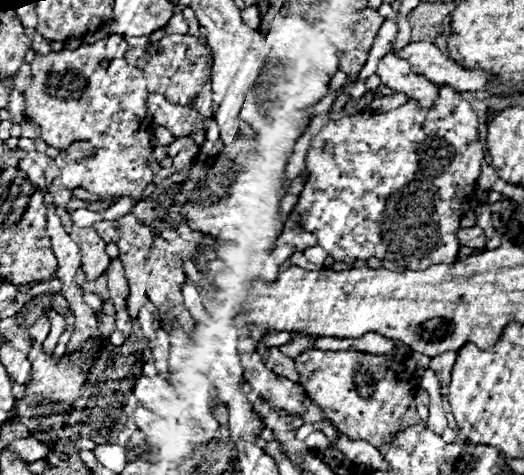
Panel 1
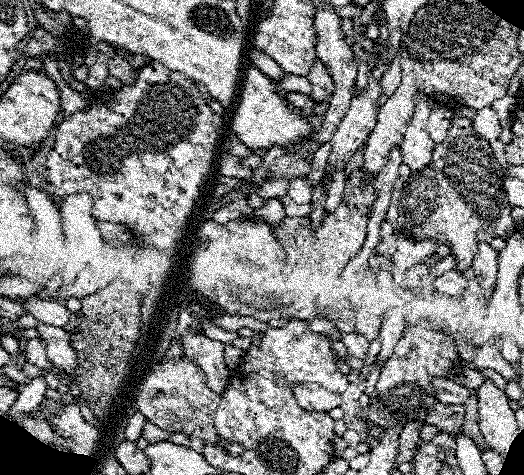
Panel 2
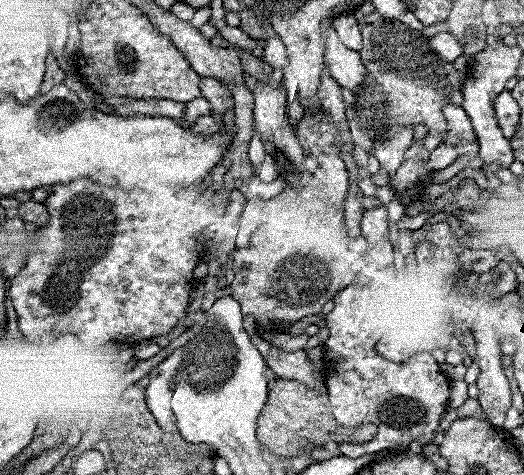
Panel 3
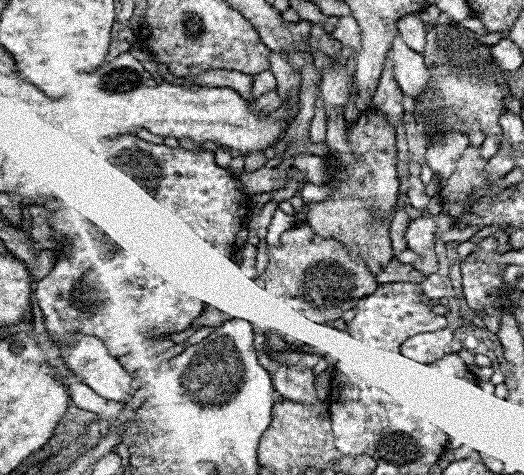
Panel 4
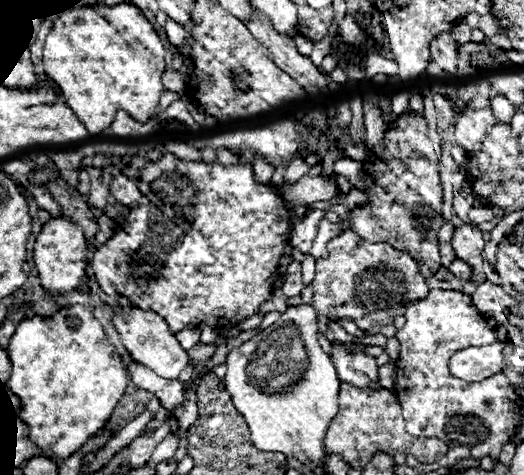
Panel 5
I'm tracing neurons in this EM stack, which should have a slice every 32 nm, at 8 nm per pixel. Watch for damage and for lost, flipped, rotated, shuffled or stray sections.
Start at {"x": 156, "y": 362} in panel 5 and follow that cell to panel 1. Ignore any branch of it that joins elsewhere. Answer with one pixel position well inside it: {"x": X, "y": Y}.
{"x": 396, "y": 73}

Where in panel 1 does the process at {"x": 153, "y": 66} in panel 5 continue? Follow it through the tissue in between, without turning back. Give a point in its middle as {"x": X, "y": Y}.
{"x": 510, "y": 395}

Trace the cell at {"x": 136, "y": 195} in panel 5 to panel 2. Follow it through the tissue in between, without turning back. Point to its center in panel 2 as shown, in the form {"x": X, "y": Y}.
{"x": 120, "y": 69}

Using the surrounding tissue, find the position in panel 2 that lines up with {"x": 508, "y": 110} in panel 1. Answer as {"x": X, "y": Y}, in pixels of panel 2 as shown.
{"x": 13, "y": 143}

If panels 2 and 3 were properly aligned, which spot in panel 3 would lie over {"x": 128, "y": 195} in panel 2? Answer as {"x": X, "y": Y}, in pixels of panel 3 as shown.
{"x": 99, "y": 313}

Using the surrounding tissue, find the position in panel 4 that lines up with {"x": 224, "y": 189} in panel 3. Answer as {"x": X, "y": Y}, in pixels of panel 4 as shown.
{"x": 283, "y": 165}

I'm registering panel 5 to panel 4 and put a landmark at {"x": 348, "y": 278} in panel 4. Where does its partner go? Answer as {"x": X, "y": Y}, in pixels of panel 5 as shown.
{"x": 399, "y": 281}

